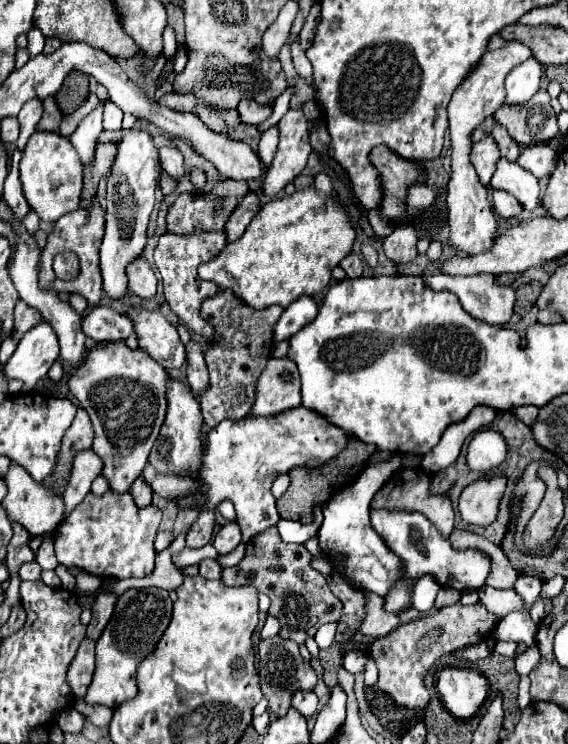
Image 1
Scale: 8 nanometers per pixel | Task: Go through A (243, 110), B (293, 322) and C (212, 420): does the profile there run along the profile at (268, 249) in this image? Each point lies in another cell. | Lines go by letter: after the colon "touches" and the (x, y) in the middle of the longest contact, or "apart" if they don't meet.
A: apart
B: touches (298, 298)
C: touches (250, 305)

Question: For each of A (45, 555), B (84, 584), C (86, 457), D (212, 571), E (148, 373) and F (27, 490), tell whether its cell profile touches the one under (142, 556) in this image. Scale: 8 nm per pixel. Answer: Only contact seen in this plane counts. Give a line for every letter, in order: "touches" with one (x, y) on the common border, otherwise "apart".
A: touches (55, 554)
B: touches (93, 574)
C: touches (78, 504)
D: apart
E: touches (118, 492)
F: touches (58, 524)

